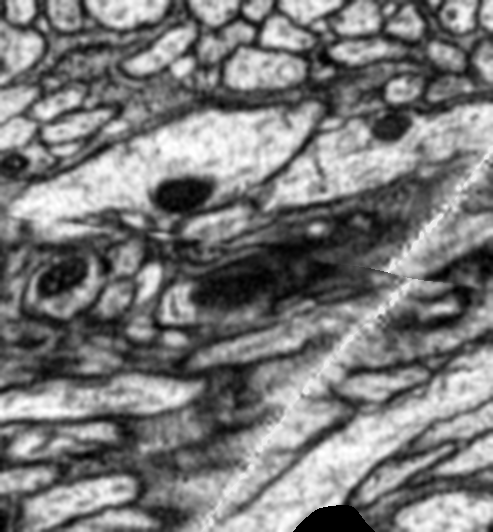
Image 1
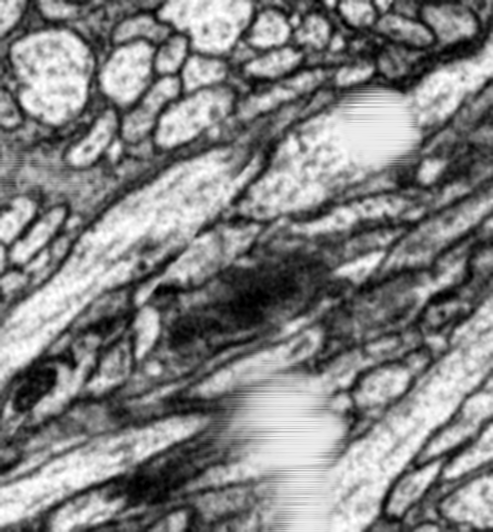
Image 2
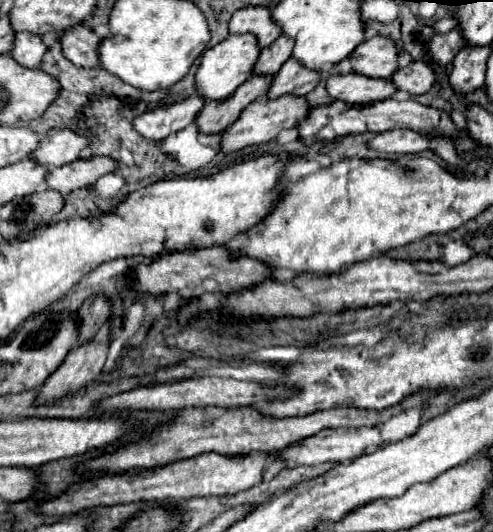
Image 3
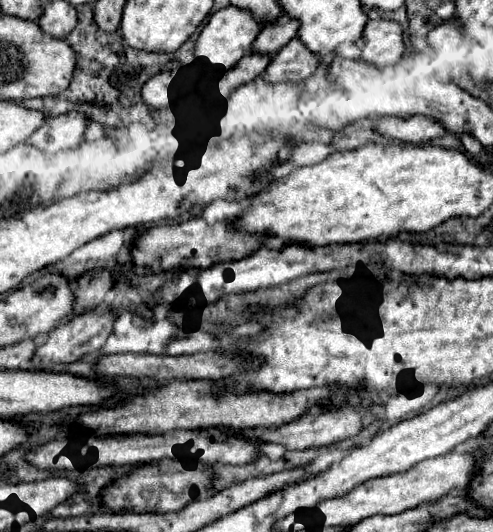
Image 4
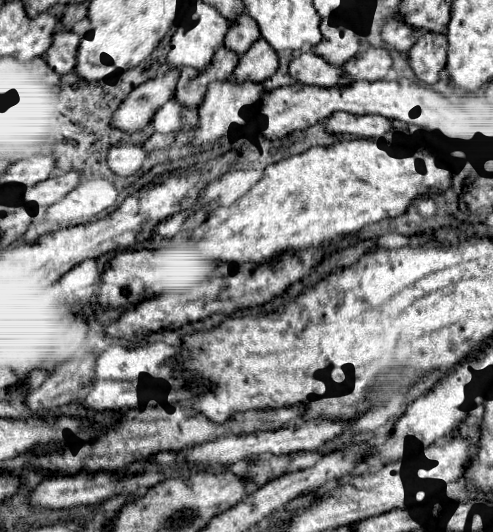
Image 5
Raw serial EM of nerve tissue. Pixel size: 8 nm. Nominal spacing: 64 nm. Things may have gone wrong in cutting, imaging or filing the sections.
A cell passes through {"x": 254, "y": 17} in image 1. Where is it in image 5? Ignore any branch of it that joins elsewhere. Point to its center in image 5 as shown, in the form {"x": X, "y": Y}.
{"x": 240, "y": 36}

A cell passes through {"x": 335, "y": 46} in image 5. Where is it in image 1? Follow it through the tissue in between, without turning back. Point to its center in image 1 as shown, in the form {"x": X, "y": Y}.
{"x": 361, "y": 18}

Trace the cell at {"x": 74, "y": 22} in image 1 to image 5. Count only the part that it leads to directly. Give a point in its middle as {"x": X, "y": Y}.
{"x": 62, "y": 54}

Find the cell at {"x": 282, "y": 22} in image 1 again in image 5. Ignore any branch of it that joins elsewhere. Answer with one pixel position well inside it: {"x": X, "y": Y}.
{"x": 263, "y": 62}

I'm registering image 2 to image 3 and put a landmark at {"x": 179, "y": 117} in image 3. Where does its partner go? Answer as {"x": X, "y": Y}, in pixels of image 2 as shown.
{"x": 96, "y": 141}

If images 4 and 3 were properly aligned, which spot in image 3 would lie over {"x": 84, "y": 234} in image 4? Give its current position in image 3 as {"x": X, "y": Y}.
{"x": 72, "y": 269}

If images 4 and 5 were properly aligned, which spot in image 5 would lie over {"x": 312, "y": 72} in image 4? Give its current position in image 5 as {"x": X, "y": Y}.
{"x": 284, "y": 67}

